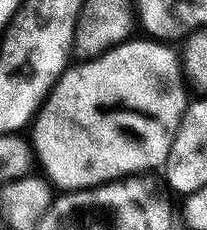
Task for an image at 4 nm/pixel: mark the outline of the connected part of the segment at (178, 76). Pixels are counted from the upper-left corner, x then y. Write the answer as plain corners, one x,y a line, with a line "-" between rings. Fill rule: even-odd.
155,39
136,40
115,45
100,57
69,64
32,118
30,148
35,164
38,169
40,165
39,172
57,190
93,189
121,177
148,175
153,172
151,169
159,170
166,155
170,155
170,143
174,143
178,123
190,104
182,57
171,44

